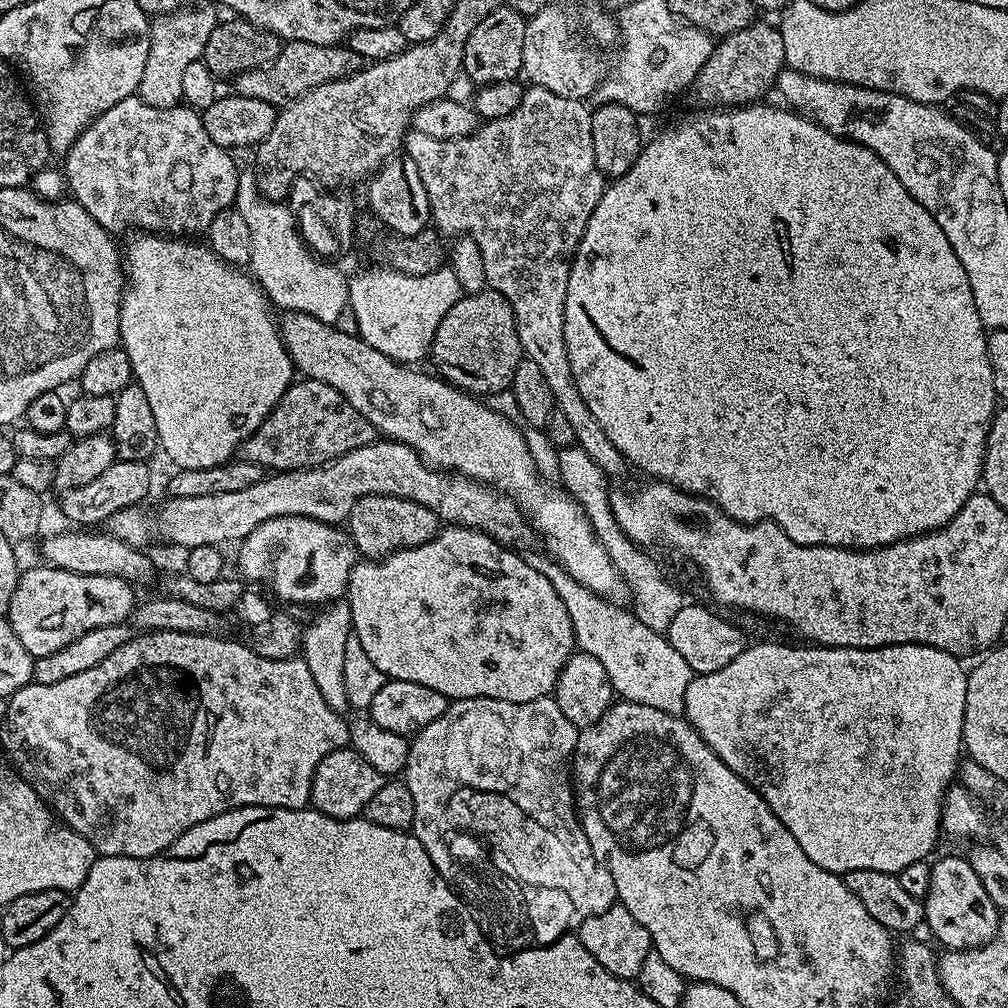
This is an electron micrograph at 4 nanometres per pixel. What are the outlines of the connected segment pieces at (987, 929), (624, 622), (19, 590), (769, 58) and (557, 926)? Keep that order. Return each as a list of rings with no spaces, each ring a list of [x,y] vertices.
[[[963,855],[944,856],[932,864],[930,890],[922,903],[926,928],[932,931],[931,939],[937,945],[945,944],[945,949],[981,948],[993,940],[1000,929],[1001,909],[996,907],[990,894],[986,894],[982,878],[974,874],[974,866],[970,866]]]
[[[548,562],[548,565],[543,565],[542,571],[554,590],[558,590],[558,598],[562,598],[566,614],[570,614],[576,648],[602,662],[613,693],[622,700],[654,706],[654,710],[662,710],[666,714],[684,716],[686,686],[690,686],[694,673],[682,655],[674,650],[667,635],[650,630],[631,610],[586,590],[586,586],[574,582],[574,578],[570,578],[559,564]]]
[[[51,566],[39,567],[25,567],[21,571],[6,613],[18,642],[26,646],[33,658],[54,654],[54,650],[62,650],[62,646],[74,642],[74,638],[80,638],[89,630],[98,630],[98,626],[125,623],[138,603],[138,596],[132,593],[133,585],[117,576],[95,576]]]
[[[753,22],[734,30],[734,34],[723,37],[713,47],[710,58],[692,79],[690,93],[704,110],[723,110],[739,108],[765,99],[769,91],[775,89],[778,74],[786,65],[786,49],[782,47],[782,34],[775,23],[759,24]]]
[[[543,696],[530,702],[502,702],[498,698],[454,700],[449,703],[442,718],[434,718],[430,726],[411,737],[408,761],[402,773],[404,784],[414,797],[414,822],[410,831],[418,838],[418,842],[422,842],[426,854],[430,854],[430,862],[434,862],[441,878],[472,909],[481,932],[493,945],[501,949],[519,950],[553,944],[558,937],[579,929],[580,924],[586,922],[586,918],[602,914],[602,910],[617,903],[614,878],[608,873],[608,865],[594,854],[576,814],[576,798],[570,769],[577,742],[578,730],[574,722],[570,722],[570,718],[566,718],[566,714],[558,710],[558,702],[552,696]]]

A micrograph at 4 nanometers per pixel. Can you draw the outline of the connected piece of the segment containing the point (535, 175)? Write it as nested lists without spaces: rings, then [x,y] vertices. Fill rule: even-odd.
[[[528,86],[524,89],[522,102],[518,102],[518,110],[506,114],[506,118],[481,123],[468,136],[449,140],[430,138],[412,130],[407,133],[402,148],[408,151],[407,159],[418,166],[418,174],[422,178],[422,186],[426,186],[430,202],[430,220],[436,232],[449,238],[463,234],[478,244],[485,262],[487,287],[510,302],[524,356],[541,368],[550,385],[550,394],[554,394],[556,411],[566,414],[566,422],[570,422],[570,430],[574,430],[576,444],[590,454],[607,477],[615,478],[626,468],[624,455],[614,442],[610,442],[610,438],[606,438],[606,430],[602,430],[598,418],[590,414],[590,406],[582,402],[582,394],[578,394],[578,386],[570,370],[564,337],[564,303],[572,257],[590,222],[590,214],[594,214],[594,206],[598,206],[606,187],[606,178],[594,162],[591,121],[592,114],[585,101],[562,98],[545,88]]]

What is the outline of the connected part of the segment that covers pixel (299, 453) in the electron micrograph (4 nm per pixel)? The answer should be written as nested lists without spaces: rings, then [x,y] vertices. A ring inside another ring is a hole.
[[[297,379],[282,394],[270,414],[240,443],[239,459],[254,462],[262,469],[293,472],[299,468],[317,468],[332,460],[358,450],[358,446],[372,444],[378,439],[376,428],[334,386],[326,382]]]

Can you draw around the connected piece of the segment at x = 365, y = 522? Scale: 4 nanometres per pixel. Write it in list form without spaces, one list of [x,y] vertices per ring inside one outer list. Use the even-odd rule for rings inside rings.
[[[363,496],[354,502],[354,510],[350,510],[346,521],[346,531],[352,538],[356,551],[361,557],[370,560],[383,560],[384,557],[396,552],[399,548],[413,548],[430,538],[434,538],[442,527],[442,521],[434,514],[434,510],[426,510],[418,502],[410,502],[397,496]]]

